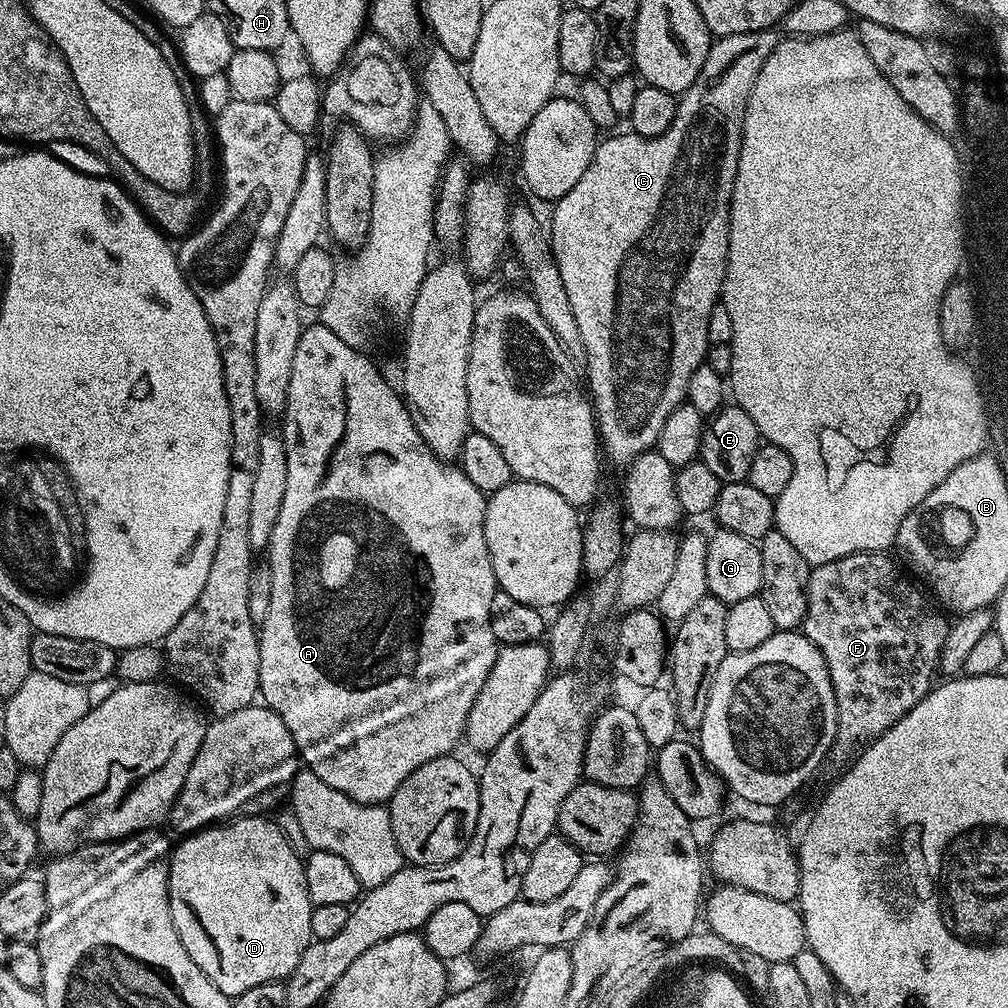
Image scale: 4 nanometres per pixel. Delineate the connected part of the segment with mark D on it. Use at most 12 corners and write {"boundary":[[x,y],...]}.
{"boundary":[[263,815],[171,849],[186,954],[230,998],[313,941],[304,860]]}

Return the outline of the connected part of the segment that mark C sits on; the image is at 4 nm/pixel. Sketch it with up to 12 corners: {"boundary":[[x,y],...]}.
{"boundary":[[779,31],[713,39],[654,138],[555,201],[603,451],[705,363],[744,115]]}

